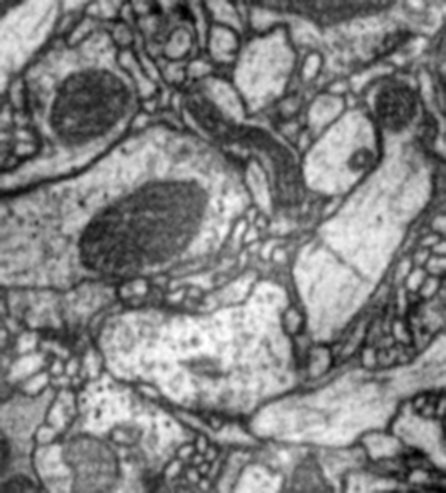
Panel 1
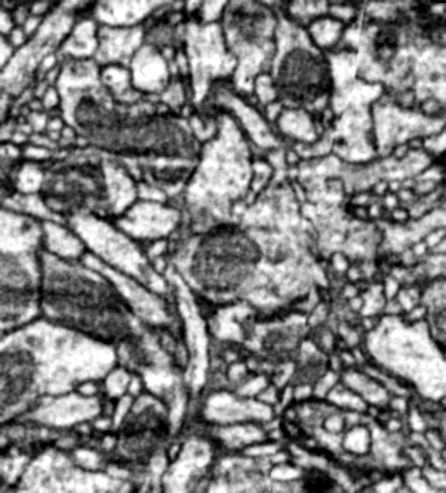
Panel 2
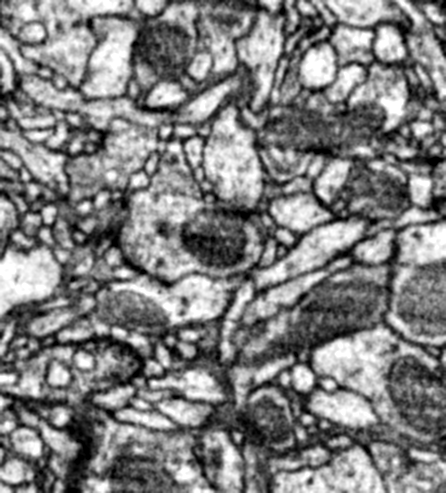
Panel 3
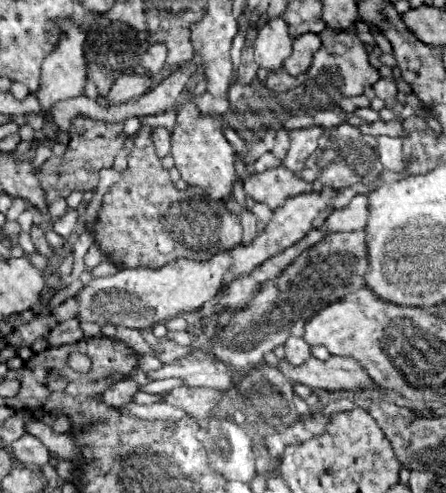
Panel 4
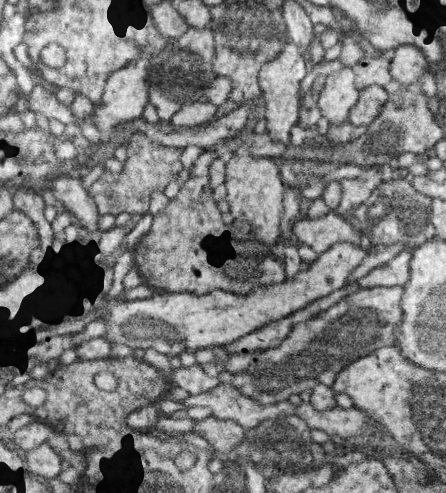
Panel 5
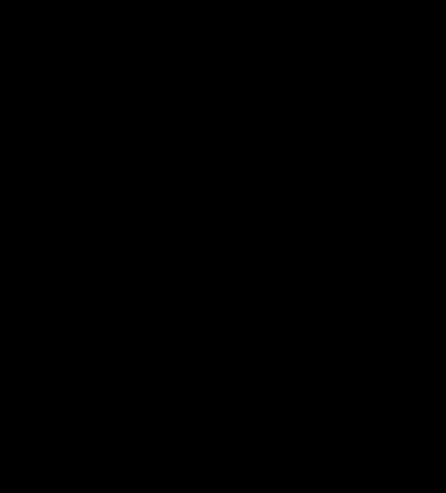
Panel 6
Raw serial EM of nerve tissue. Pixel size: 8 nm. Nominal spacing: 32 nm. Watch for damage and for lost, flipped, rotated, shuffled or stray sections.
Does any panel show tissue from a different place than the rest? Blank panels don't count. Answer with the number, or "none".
1

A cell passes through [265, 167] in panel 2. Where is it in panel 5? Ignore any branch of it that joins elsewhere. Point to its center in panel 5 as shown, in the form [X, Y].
[218, 170]

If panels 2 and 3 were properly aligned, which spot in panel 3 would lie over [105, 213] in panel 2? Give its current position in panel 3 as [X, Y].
[341, 211]

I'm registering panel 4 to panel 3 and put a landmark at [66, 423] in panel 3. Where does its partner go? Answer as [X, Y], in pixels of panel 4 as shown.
[68, 426]

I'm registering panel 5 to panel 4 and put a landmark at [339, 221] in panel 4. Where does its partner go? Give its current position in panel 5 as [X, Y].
[382, 275]

